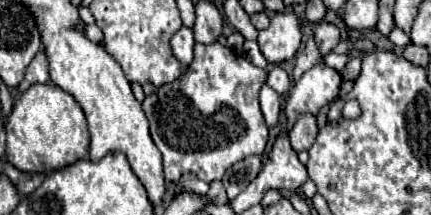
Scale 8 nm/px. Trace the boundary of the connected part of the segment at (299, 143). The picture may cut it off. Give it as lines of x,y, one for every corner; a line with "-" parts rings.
311,114
301,116
297,120
297,124
293,126
289,138
291,138
291,146
297,152
309,150
311,144
315,142
315,138
317,138
317,120
315,120
315,116
311,116

